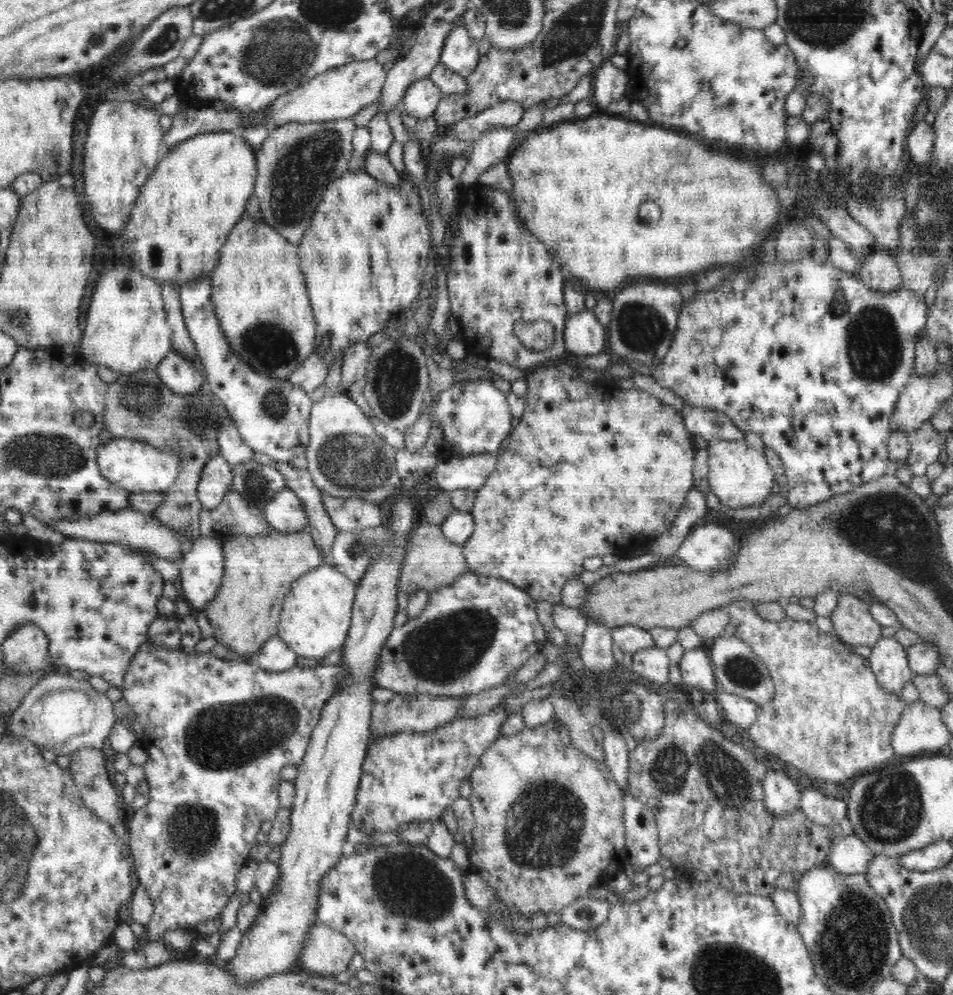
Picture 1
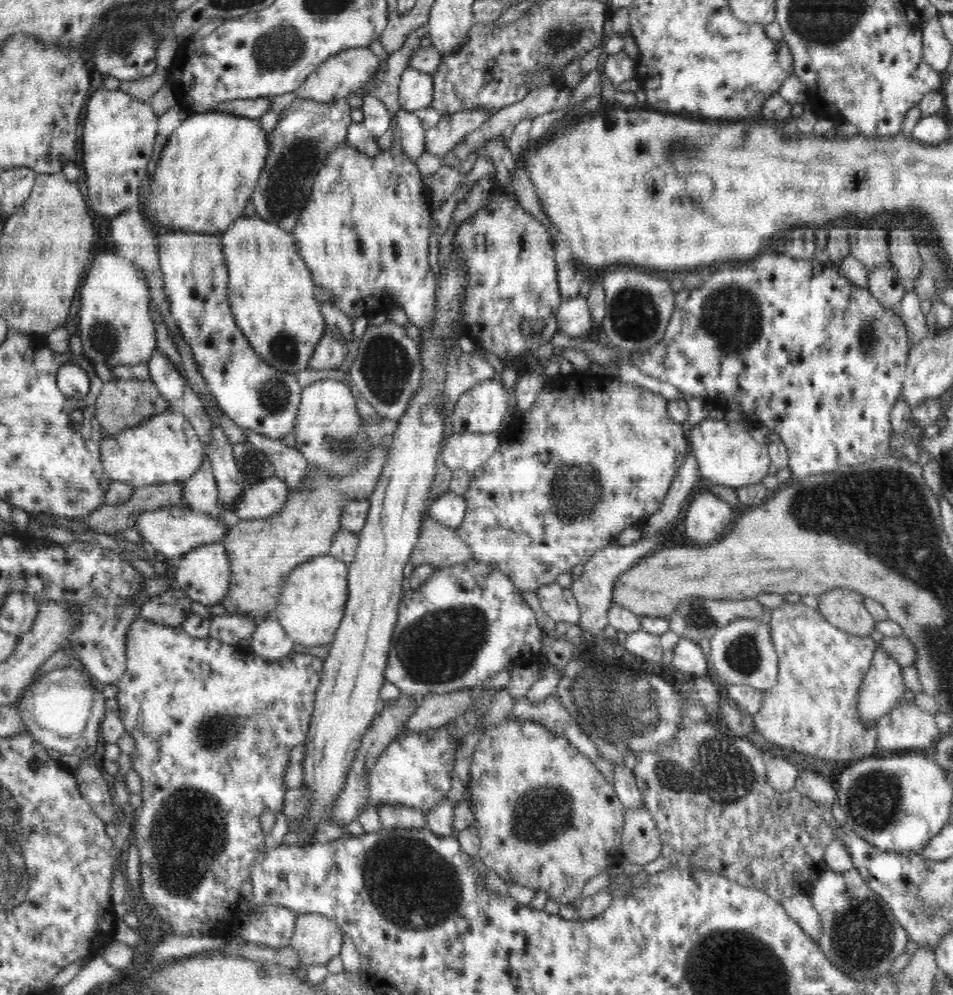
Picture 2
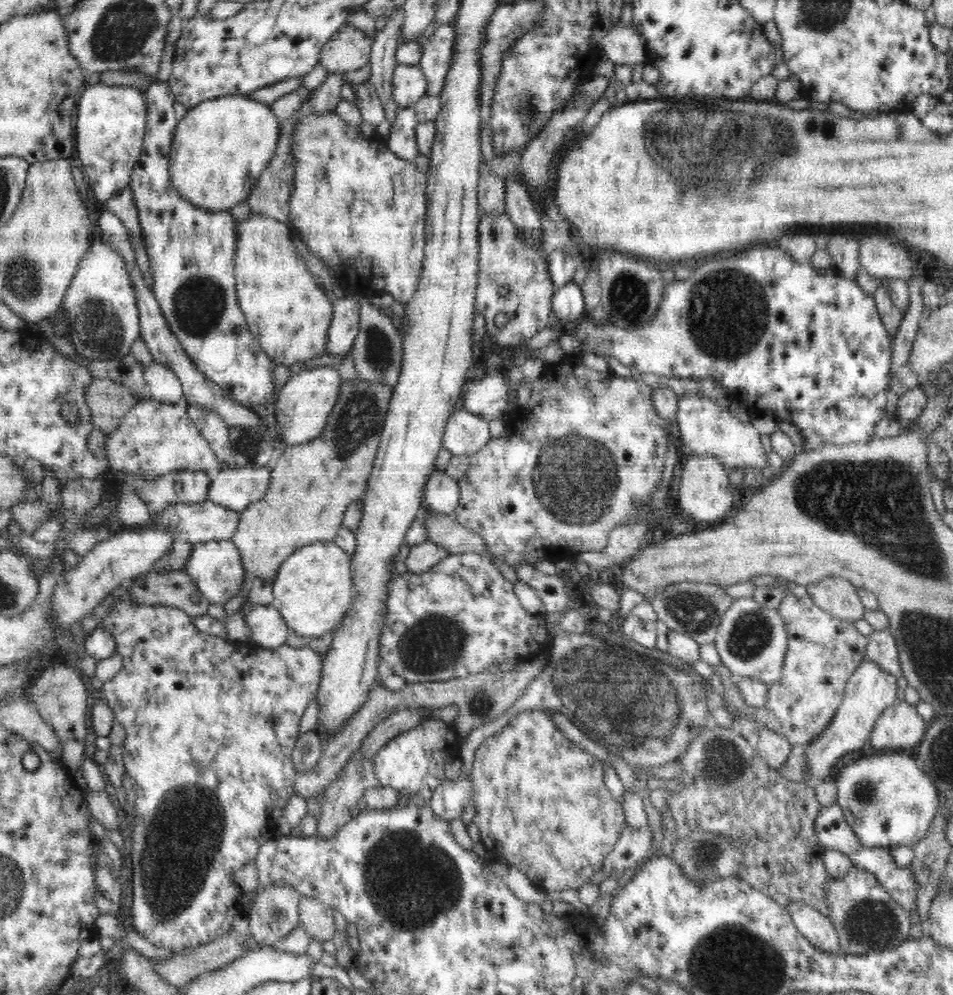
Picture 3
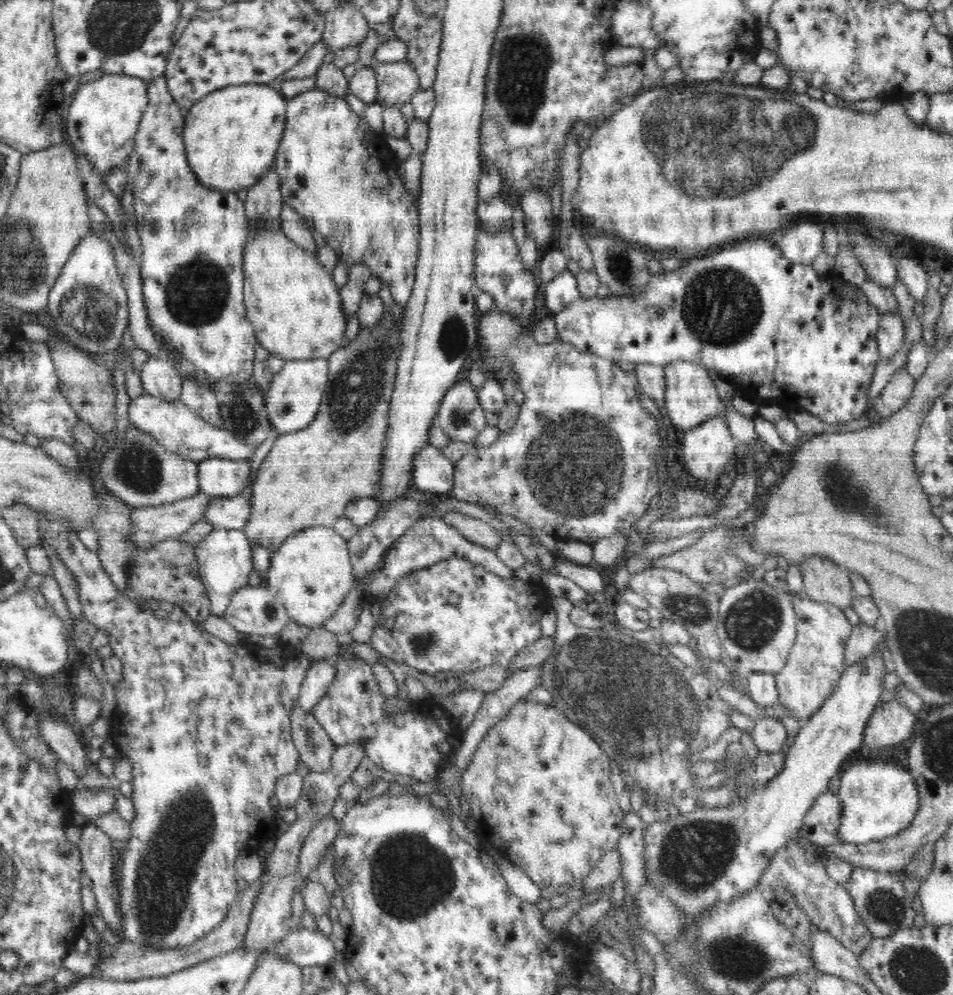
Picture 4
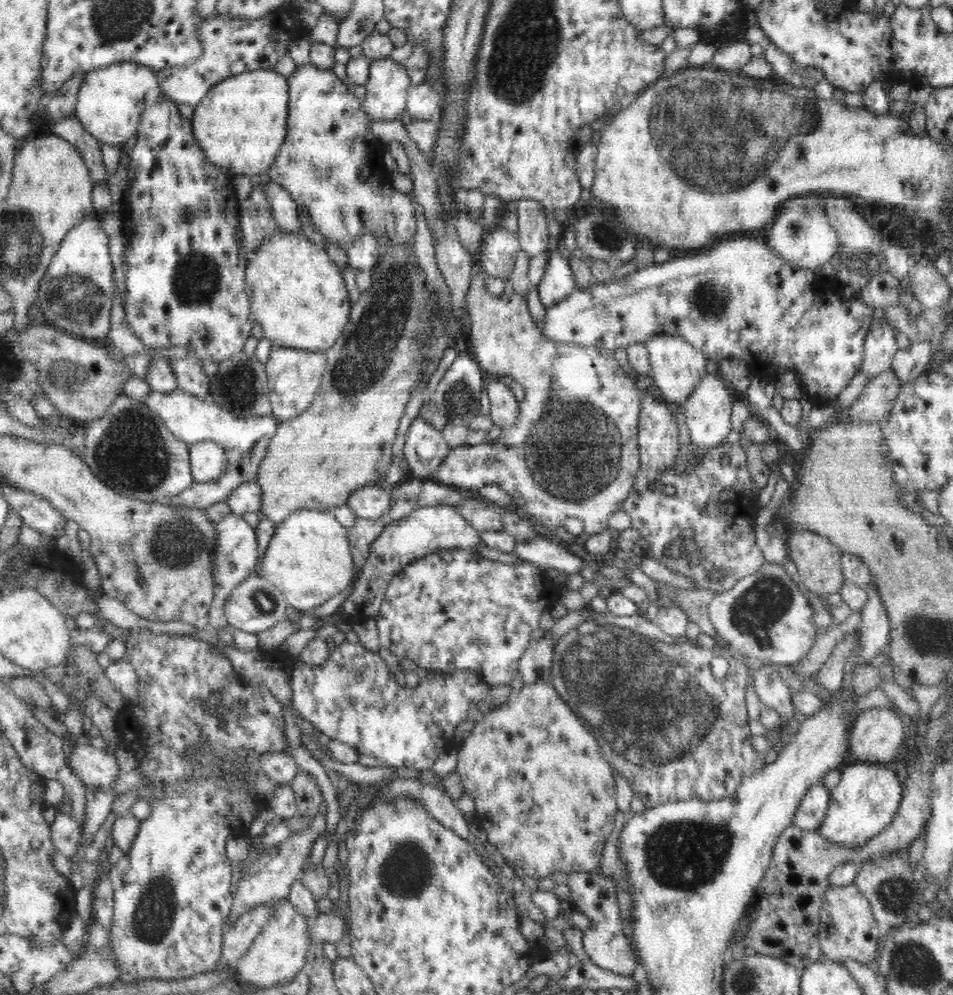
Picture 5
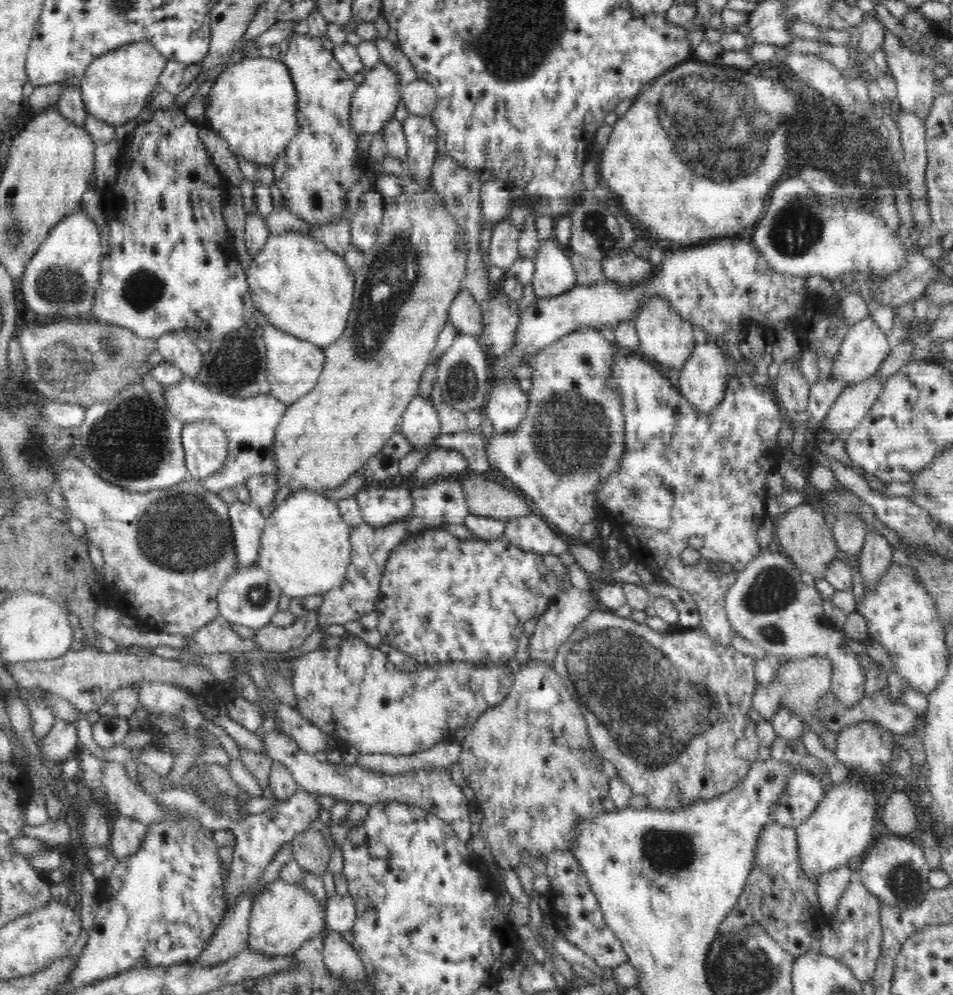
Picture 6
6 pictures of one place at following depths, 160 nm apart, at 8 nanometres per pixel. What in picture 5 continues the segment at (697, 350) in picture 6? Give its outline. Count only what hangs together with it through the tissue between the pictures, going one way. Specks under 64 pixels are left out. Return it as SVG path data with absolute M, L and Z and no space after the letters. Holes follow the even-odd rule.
M719 371L716 374L707 372L694 388L694 394L685 400L683 404L685 422L691 444L696 446L697 454L703 455L706 451L723 443L732 430L730 415L732 414L733 392L734 390L723 379L723 375Z

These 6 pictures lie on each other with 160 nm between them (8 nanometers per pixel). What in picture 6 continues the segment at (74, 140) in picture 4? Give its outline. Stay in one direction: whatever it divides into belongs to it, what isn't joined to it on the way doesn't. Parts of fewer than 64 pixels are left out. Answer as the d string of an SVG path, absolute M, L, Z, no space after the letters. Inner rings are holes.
M146 39L108 51L94 59L80 77L80 90L87 113L115 128L140 116L144 109L144 100L156 86L158 76L162 74L168 61L166 56L160 55L152 42Z

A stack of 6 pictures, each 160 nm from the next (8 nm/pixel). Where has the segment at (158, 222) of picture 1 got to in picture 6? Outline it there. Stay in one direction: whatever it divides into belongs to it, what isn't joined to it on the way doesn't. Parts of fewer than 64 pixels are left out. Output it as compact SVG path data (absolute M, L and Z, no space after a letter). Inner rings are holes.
M246 57L238 63L228 64L215 80L206 100L206 122L228 144L229 150L236 157L242 156L252 164L272 165L299 132L297 103L296 85L283 60Z

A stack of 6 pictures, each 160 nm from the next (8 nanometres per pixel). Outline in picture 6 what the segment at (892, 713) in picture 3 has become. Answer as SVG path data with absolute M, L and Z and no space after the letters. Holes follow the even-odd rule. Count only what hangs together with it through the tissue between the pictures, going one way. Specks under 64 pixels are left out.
M864 721L858 726L844 728L833 752L842 764L859 776L875 775L893 757L894 735L882 726L872 727L870 722Z

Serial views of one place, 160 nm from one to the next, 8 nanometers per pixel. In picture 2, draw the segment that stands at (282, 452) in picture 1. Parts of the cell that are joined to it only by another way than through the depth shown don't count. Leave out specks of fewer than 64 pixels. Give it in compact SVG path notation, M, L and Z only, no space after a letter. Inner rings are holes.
M170 229L167 233L155 233L158 240L158 260L162 271L163 289L169 302L169 314L176 321L182 338L192 349L198 370L202 373L208 389L224 413L238 426L264 434L272 439L282 440L293 433L301 390L292 373L277 371L256 354L252 345L236 321L228 303L228 265L224 262L222 233L192 233L182 229Z

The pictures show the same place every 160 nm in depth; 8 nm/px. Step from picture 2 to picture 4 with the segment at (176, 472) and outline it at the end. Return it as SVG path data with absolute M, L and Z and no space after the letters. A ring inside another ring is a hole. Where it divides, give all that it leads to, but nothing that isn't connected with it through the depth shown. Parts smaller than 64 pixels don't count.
M144 393L131 400L128 414L130 424L158 439L166 451L176 453L184 459L198 462L216 457L218 459L249 461L257 451L252 445L248 445L247 441L232 435L232 432L227 428L216 427L216 425L208 423L179 400L162 401Z

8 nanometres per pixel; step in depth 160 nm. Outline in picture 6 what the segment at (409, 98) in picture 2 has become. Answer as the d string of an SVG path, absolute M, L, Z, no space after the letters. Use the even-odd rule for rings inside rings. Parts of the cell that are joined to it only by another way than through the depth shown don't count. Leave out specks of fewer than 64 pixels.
M382 61L372 69L365 70L365 79L357 86L351 98L350 127L358 137L363 134L376 134L392 120L402 94L402 82L394 71Z

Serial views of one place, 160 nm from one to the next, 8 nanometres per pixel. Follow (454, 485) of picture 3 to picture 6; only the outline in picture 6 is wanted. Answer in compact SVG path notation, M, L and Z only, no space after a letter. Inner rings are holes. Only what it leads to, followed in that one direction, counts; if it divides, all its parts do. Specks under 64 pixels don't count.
M419 395L414 396L404 411L399 429L406 435L406 439L410 441L412 450L420 448L420 450L427 453L429 450L436 448L435 440L439 438L441 434L437 407L432 405L432 401L428 400L428 398L422 398L422 396Z

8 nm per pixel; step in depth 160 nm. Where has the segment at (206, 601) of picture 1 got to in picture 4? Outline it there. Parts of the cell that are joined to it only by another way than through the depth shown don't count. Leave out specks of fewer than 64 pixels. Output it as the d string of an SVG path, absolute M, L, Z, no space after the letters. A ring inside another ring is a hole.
M214 529L197 544L195 549L200 578L209 597L210 613L216 617L223 617L230 605L232 594L249 585L248 575L254 569L250 539L246 532L240 529Z

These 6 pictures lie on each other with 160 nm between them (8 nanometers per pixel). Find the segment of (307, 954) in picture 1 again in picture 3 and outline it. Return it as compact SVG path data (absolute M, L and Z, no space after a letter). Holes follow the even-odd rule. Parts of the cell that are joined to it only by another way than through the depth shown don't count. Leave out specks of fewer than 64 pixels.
M302 897L299 900L299 924L310 938L326 942L332 940L336 925L333 910L316 898Z

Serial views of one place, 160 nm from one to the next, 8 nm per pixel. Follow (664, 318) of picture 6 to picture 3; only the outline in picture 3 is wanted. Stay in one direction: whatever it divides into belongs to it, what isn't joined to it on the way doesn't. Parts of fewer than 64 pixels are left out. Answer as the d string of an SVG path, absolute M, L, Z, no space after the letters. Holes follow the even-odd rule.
M702 394L680 396L674 426L678 443L683 451L696 455L718 455L720 463L730 470L739 468L761 468L768 466L766 450L760 441L760 433L752 423L744 424L730 410L722 408Z

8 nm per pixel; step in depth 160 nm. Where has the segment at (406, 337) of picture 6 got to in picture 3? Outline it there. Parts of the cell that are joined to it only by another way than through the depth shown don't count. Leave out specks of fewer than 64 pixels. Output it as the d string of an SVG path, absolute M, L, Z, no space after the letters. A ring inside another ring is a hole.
M356 377L355 382L342 380L339 395L318 438L301 445L286 444L283 453L270 466L271 482L264 496L240 512L238 528L231 538L240 551L242 565L249 577L260 577L273 583L280 565L297 549L310 543L327 543L343 527L343 516L349 504L363 498L374 466L381 432L391 402L391 390L384 382L371 384Z

